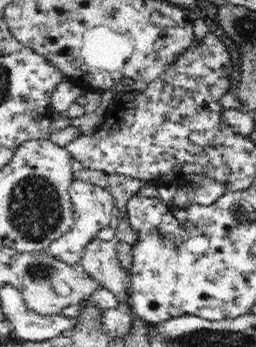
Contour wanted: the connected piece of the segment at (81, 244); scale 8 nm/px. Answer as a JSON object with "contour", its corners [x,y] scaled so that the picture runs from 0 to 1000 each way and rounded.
{"contour":[[[281,519],[270,556],[289,585],[293,611],[301,611],[293,614],[301,640],[270,671],[199,700],[176,726],[254,764],[316,767],[313,752],[324,746],[332,715],[379,686],[379,674],[430,640],[445,568],[398,539],[320,519]]]}

